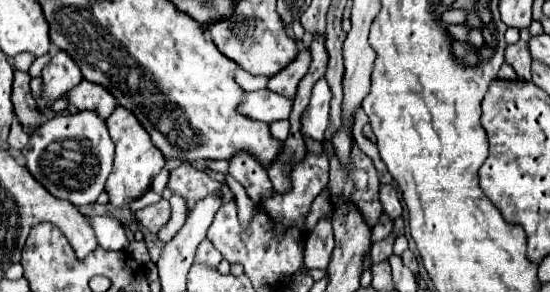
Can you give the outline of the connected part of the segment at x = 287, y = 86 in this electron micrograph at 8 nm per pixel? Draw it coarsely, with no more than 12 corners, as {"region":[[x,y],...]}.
{"region":[[301,41],[299,55],[267,83],[289,99],[295,97],[297,85],[309,67],[309,51]]}

